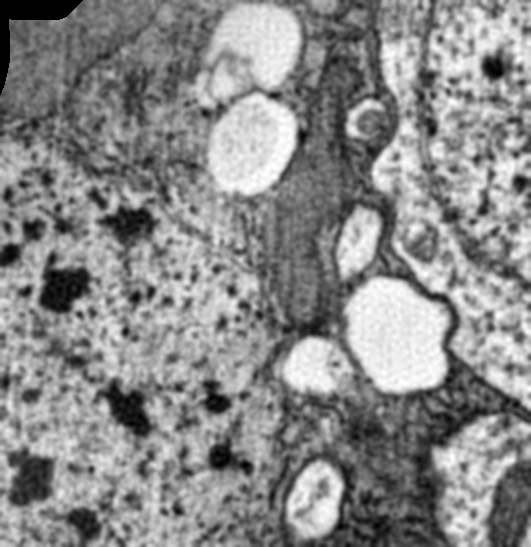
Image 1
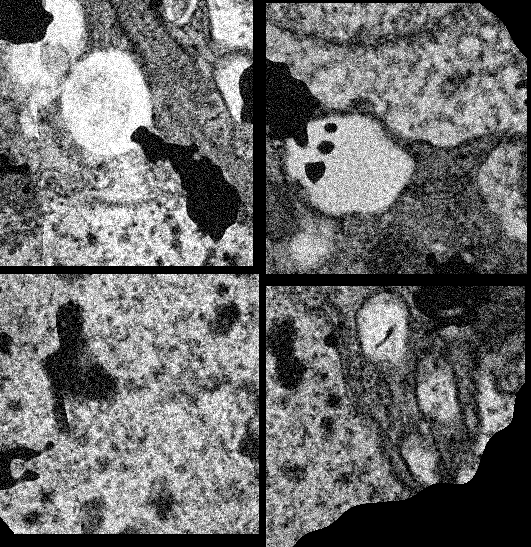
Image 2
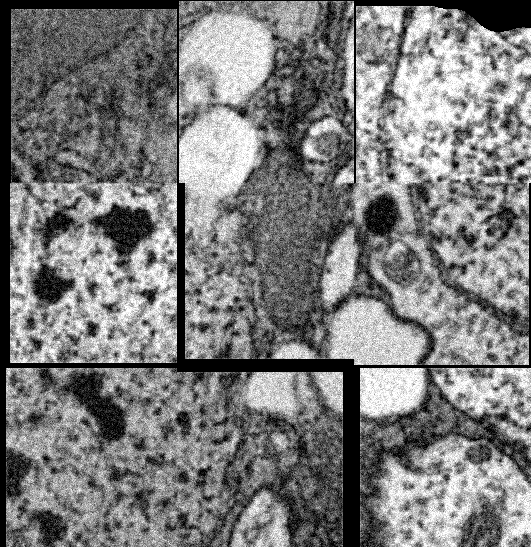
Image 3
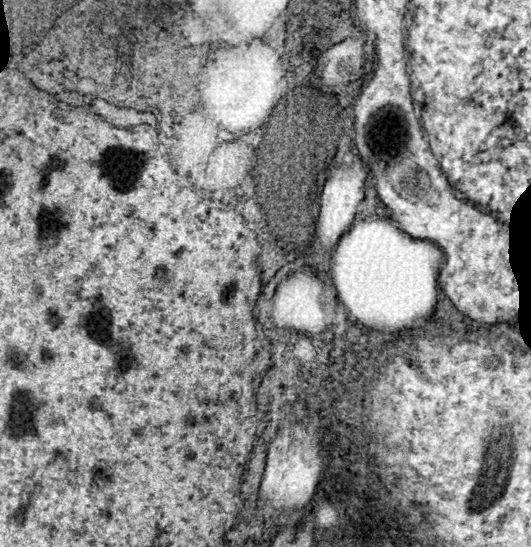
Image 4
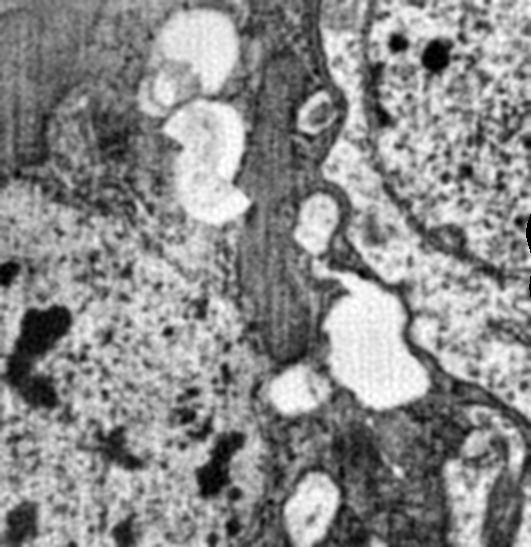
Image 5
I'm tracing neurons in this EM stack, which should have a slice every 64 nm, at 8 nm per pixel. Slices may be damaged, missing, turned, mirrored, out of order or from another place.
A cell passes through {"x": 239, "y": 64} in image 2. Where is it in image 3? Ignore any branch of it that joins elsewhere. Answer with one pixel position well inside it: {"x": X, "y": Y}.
{"x": 347, "y": 257}

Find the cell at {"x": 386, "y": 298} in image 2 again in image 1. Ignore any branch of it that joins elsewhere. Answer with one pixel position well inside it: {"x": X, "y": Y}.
{"x": 313, "y": 506}

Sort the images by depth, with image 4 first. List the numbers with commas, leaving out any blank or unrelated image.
4, 3, 1, 5, 2

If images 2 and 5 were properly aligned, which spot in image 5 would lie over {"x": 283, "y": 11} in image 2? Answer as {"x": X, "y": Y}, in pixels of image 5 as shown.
{"x": 397, "y": 168}

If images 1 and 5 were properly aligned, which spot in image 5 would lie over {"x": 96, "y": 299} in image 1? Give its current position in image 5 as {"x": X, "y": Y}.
{"x": 74, "y": 336}

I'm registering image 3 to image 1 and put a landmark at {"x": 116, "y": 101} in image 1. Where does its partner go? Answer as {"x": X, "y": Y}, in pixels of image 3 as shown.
{"x": 91, "y": 112}

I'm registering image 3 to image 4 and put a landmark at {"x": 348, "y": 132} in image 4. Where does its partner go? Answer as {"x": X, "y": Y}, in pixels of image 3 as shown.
{"x": 352, "y": 206}

